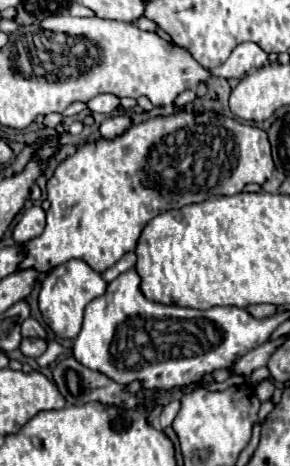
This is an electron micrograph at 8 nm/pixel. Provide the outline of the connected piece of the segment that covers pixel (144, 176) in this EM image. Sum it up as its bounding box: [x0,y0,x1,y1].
[20,111,274,273]

